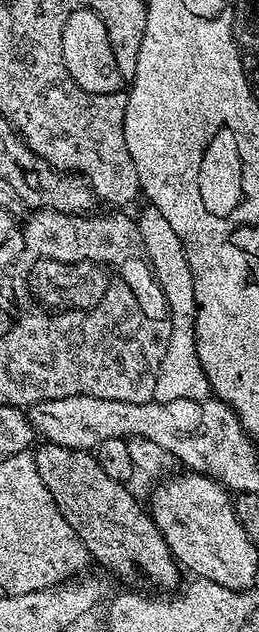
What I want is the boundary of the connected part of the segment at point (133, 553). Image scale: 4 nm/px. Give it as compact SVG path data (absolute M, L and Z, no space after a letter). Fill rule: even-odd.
M49 443L39 444L37 449L33 459L44 487L48 487L60 515L64 515L68 527L72 527L93 560L95 557L104 568L131 581L134 587L141 583L142 573L158 591L170 591L174 584L179 584L179 566L143 502L141 505L123 482L108 479L93 452Z

